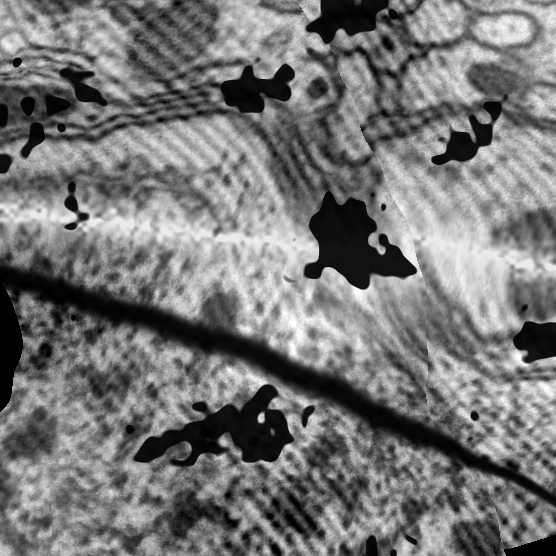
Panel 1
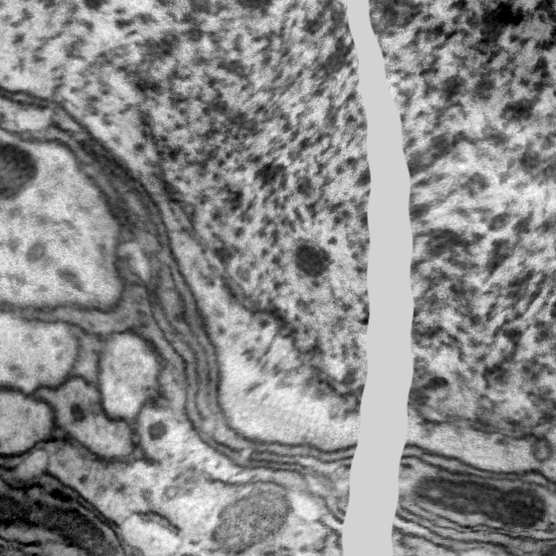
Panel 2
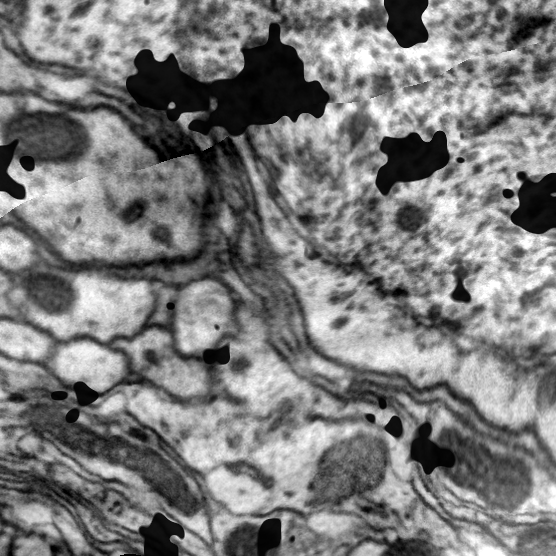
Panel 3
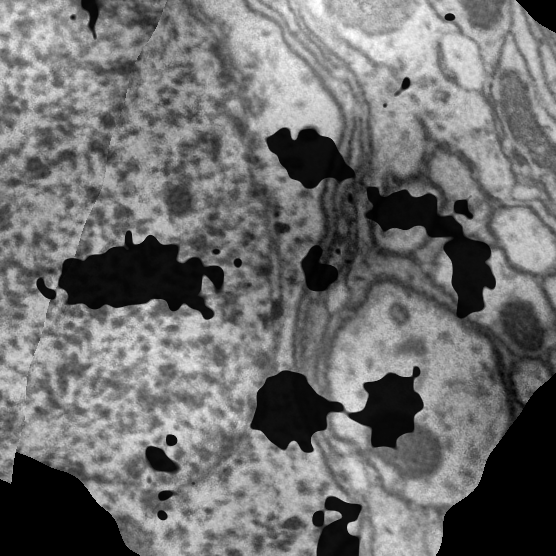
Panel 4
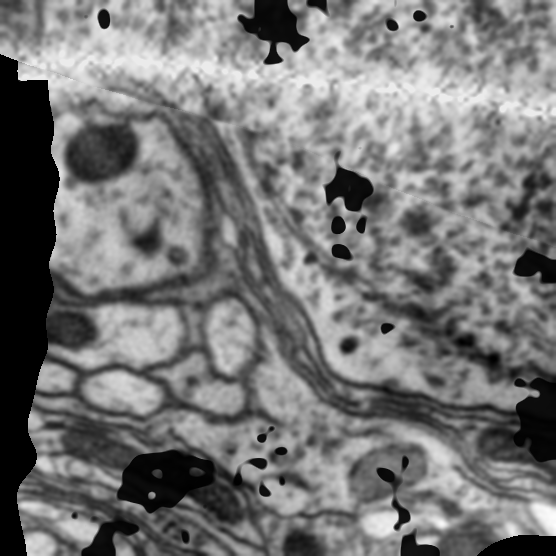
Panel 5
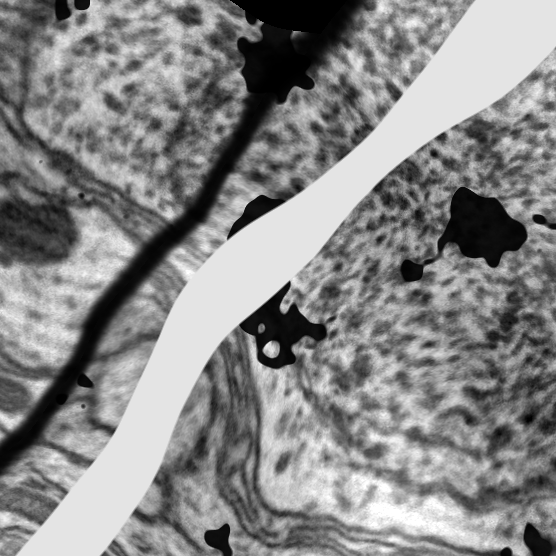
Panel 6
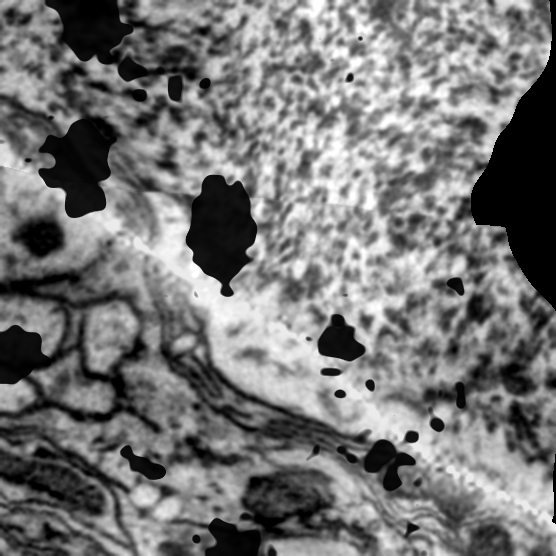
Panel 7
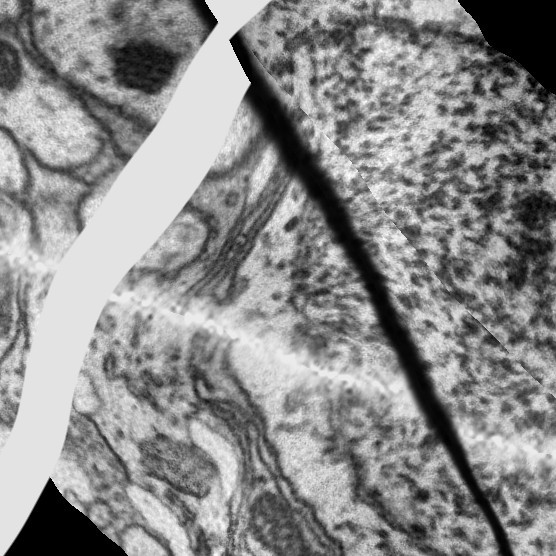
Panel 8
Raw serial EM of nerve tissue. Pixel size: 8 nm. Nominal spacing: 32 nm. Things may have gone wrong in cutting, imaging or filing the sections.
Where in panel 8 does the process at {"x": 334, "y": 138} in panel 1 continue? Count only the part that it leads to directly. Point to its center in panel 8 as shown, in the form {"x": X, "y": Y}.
{"x": 174, "y": 246}

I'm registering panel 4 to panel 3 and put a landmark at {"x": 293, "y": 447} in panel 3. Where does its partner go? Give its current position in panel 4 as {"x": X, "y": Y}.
{"x": 402, "y": 56}

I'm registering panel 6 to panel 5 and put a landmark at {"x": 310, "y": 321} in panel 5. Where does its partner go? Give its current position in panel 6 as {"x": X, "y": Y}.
{"x": 261, "y": 422}

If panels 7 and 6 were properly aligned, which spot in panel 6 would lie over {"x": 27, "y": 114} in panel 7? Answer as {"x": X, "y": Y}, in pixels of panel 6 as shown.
{"x": 140, "y": 212}

